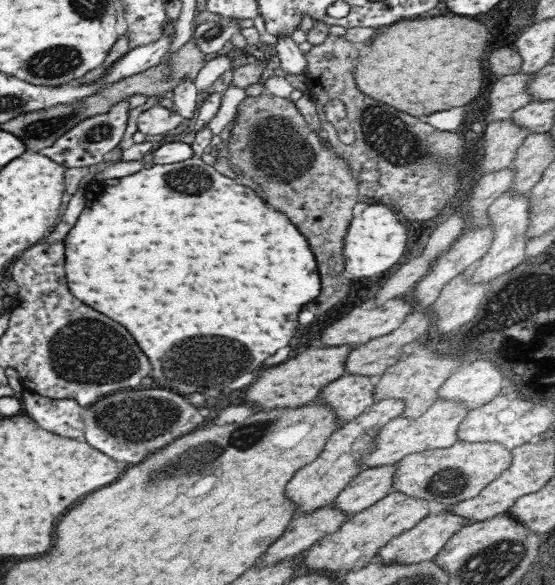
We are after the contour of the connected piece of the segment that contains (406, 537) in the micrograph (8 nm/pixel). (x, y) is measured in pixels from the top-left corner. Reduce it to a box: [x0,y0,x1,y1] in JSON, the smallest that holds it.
[379,512,467,565]

